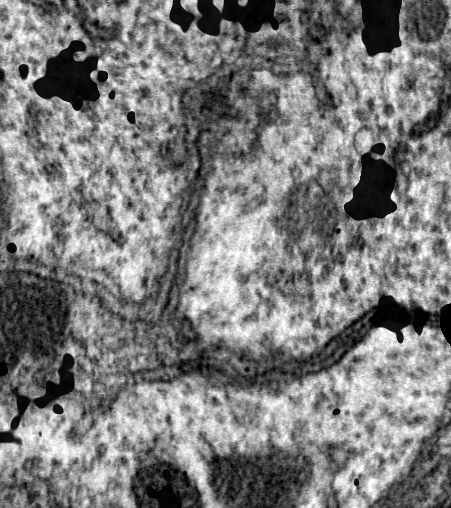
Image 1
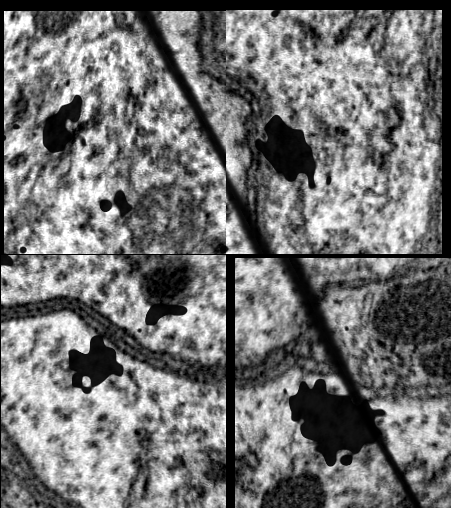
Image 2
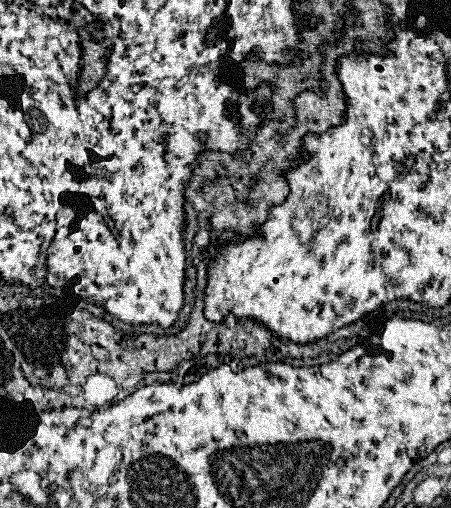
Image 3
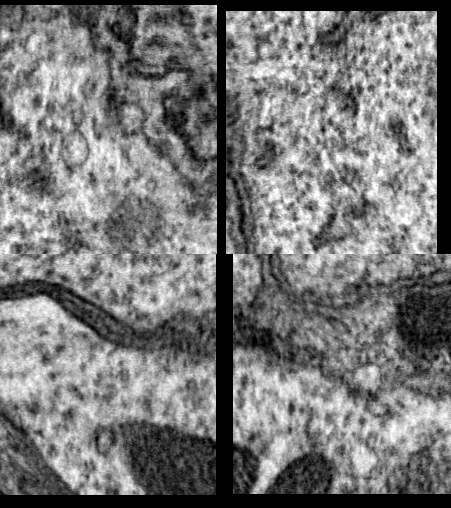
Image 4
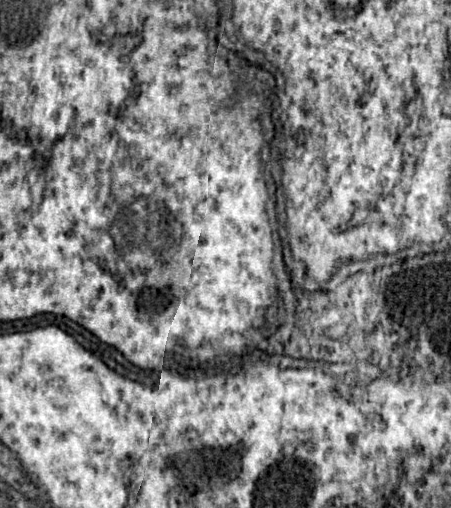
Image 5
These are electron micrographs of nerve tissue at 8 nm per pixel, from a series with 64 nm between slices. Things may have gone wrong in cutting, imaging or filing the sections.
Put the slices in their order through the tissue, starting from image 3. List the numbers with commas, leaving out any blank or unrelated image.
3, 4, 1, 5, 2

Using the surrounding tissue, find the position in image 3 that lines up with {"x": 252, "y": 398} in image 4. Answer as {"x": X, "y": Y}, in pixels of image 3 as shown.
{"x": 209, "y": 407}

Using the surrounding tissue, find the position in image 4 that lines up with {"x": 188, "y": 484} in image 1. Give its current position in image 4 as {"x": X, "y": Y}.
{"x": 277, "y": 483}

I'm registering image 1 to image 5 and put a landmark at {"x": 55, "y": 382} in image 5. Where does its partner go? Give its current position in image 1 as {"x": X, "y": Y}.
{"x": 391, "y": 369}

